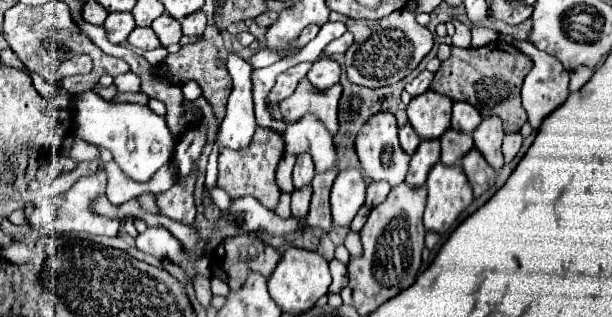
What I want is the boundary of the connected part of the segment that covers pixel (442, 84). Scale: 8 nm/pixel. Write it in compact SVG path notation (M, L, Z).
M497 39L479 49L451 47L451 57L441 63L431 91L447 95L453 101L465 101L479 109L483 117L497 115L503 121L505 133L517 133L527 121L527 113L521 105L521 85L525 75L531 71L533 61L513 45Z

